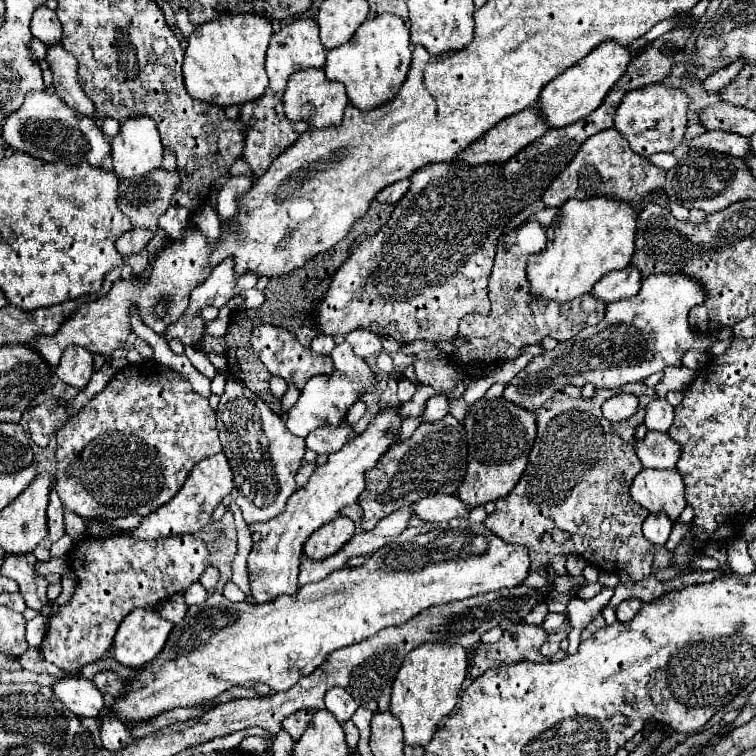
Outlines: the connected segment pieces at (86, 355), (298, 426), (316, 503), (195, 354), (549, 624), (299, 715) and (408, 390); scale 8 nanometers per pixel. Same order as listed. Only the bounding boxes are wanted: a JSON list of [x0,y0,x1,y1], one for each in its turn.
[[54,345,94,389],[286,343,376,437],[248,403,400,603],[186,345,216,379],[542,613,566,633],[282,709,314,741],[398,381,416,403]]

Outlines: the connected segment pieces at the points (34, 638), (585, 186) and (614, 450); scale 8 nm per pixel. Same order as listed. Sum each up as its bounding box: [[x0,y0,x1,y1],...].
[[25,615,47,649],[542,127,666,207],[484,383,656,581]]

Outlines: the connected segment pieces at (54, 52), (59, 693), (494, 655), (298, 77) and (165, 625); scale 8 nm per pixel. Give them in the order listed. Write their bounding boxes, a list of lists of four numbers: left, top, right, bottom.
[[46,43,94,117],[50,677,104,717],[468,621,548,669],[284,69,348,129],[114,609,172,667]]

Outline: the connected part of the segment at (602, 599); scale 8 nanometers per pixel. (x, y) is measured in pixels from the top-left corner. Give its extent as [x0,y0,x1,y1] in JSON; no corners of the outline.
[566,587,614,653]

